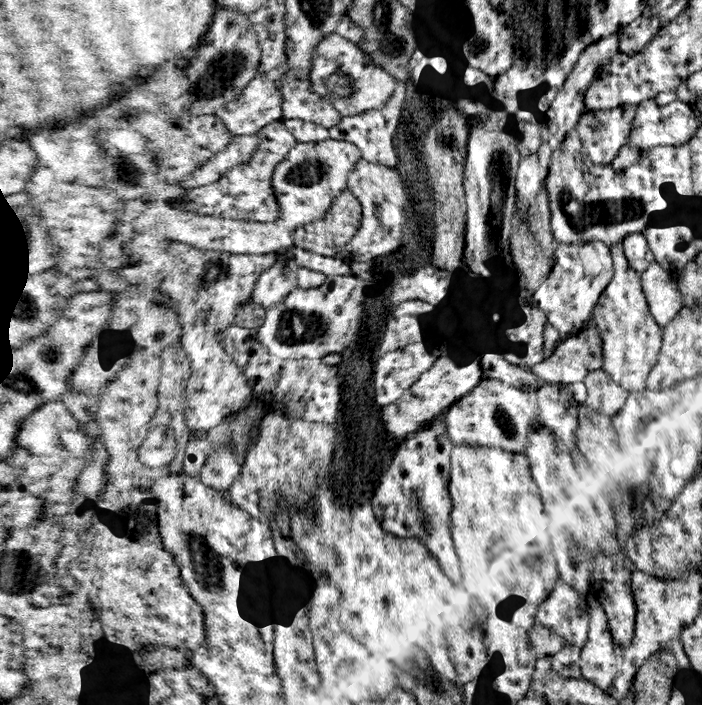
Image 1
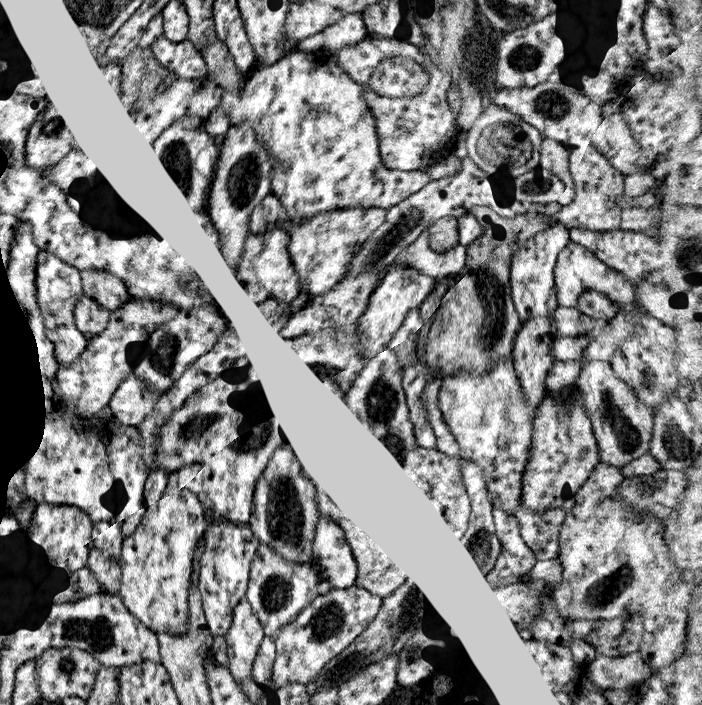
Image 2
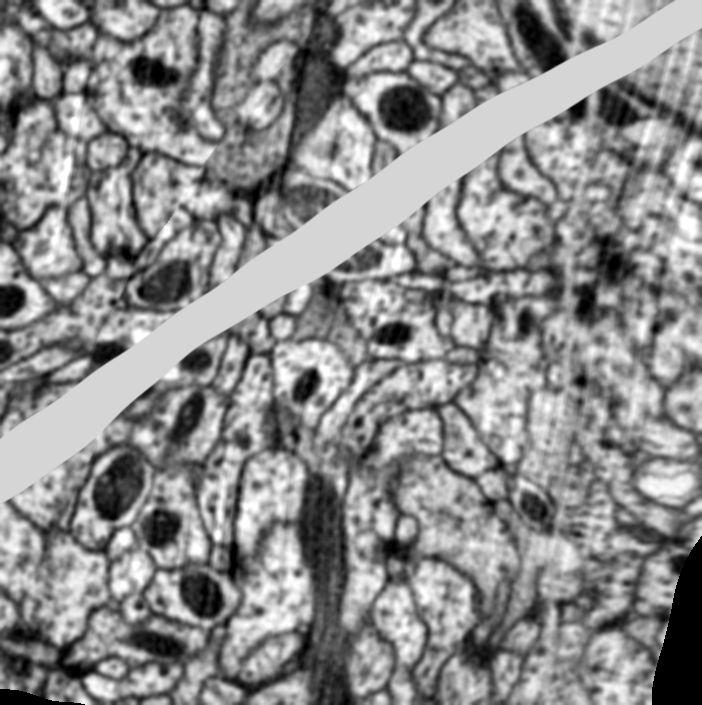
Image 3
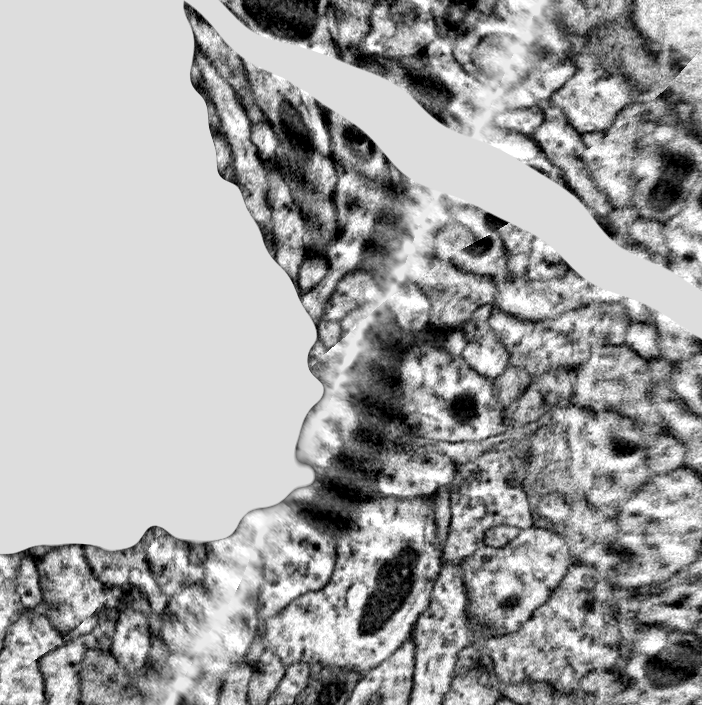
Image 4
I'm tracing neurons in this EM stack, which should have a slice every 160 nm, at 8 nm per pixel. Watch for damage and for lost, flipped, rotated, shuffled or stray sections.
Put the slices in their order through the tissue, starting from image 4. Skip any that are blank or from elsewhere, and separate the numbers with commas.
4, 1, 3, 2

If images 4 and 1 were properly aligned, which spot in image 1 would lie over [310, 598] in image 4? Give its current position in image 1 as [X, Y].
[409, 541]

